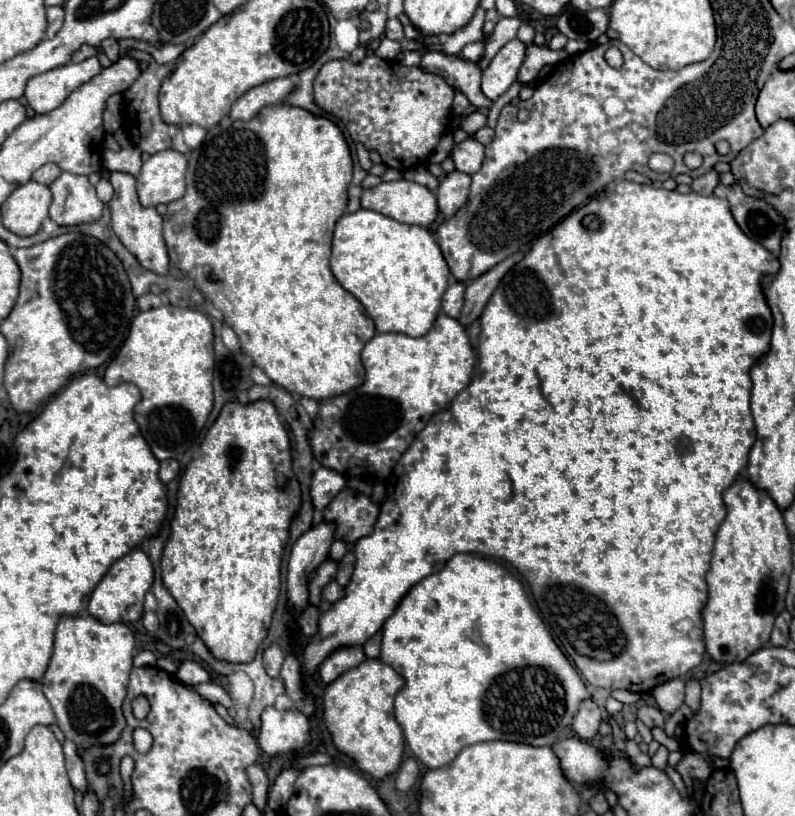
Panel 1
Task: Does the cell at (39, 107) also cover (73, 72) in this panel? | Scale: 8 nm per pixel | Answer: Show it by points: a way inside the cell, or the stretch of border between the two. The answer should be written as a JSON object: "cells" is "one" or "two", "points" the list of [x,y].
{"cells":"one","points":[[46,102],[60,82]]}

